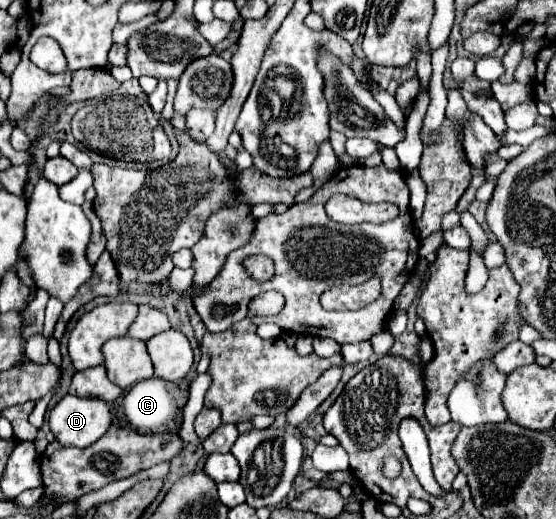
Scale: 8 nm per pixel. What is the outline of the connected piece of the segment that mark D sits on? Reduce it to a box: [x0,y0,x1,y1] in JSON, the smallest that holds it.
[48,397,110,447]

